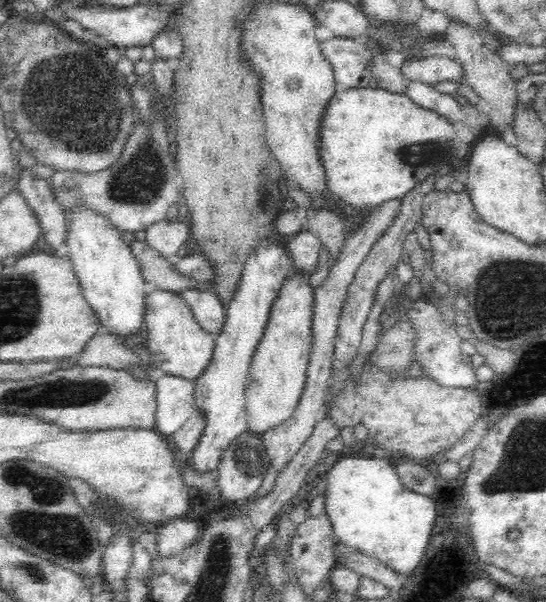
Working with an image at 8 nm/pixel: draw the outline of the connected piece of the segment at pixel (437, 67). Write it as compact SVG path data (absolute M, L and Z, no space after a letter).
M431 56L426 59L411 59L402 63L402 75L411 81L421 80L430 85L438 81L453 81L465 84L465 70L459 60L447 56Z

